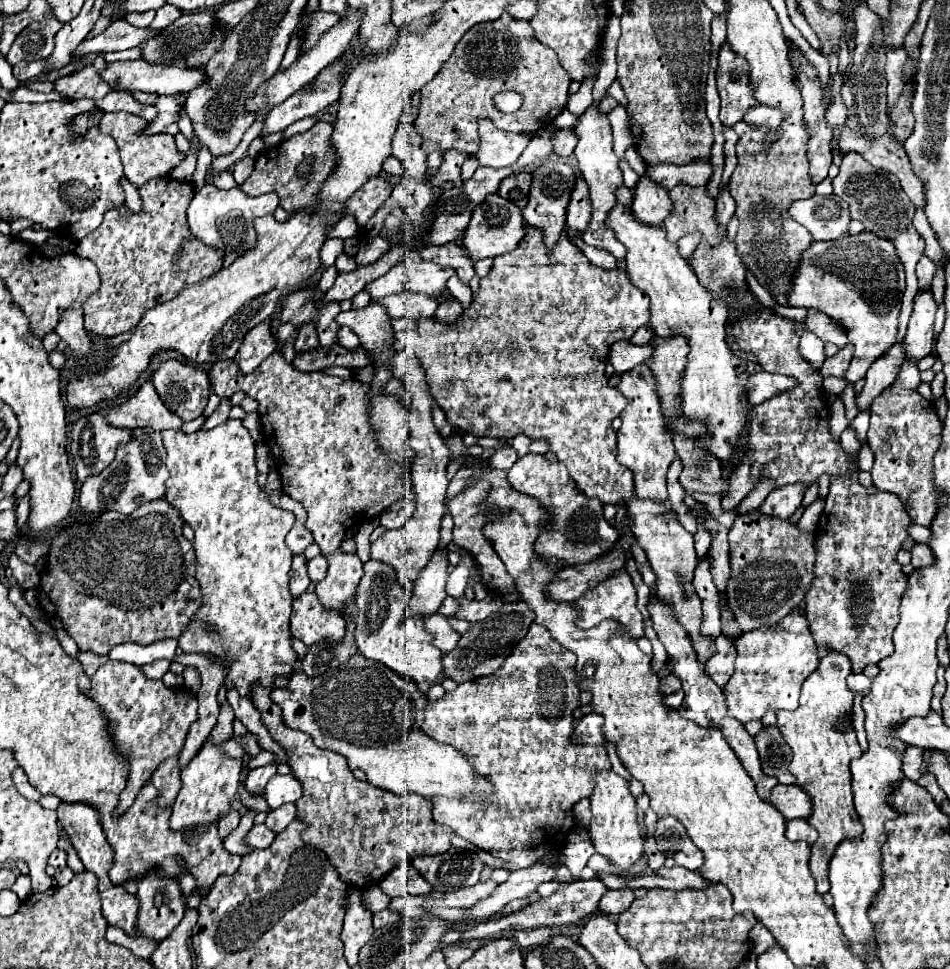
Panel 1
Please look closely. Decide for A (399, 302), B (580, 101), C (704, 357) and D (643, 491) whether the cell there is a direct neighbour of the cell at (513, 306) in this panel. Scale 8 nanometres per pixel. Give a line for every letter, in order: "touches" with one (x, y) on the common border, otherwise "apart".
A: touches (424, 317)
B: apart
C: touches (642, 292)
D: touches (624, 465)

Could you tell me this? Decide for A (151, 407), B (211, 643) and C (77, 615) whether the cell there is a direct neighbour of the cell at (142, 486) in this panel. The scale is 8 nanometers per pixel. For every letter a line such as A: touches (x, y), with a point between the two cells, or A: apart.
A: touches (145, 426)
B: touches (164, 462)
C: touches (132, 511)

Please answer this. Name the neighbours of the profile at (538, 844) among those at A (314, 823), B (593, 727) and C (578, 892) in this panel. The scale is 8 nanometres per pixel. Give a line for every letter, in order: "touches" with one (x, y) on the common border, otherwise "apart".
A: touches (439, 822)
B: touches (581, 745)
C: apart

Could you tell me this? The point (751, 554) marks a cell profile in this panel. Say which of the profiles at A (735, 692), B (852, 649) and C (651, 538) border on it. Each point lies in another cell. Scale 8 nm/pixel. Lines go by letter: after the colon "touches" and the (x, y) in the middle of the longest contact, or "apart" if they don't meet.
A: touches (769, 624)
B: touches (813, 567)
C: apart

